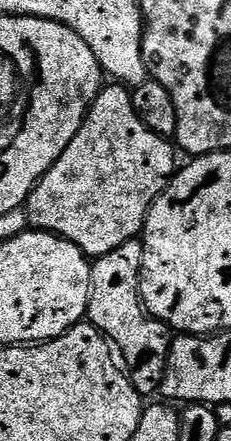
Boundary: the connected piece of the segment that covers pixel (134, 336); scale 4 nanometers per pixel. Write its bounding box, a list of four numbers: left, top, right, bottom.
[88,238,172,397]

